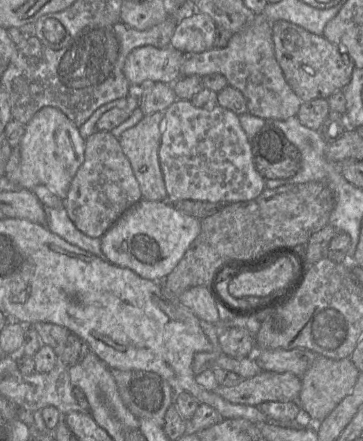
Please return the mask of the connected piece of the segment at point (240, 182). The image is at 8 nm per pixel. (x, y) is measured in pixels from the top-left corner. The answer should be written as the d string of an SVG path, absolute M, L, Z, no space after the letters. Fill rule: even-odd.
M176 99L164 113L159 162L167 201L243 202L263 192L265 179L255 168L251 142L236 113L220 105L205 110L184 99Z

